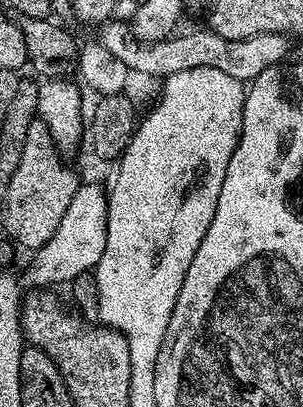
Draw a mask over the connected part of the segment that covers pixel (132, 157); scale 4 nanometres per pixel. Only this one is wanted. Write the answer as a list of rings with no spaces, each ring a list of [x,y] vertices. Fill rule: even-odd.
[[[188,68],[188,72],[176,72],[161,83],[162,95],[158,103],[150,110],[150,115],[143,117],[138,123],[128,148],[117,163],[118,175],[114,178],[114,187],[109,187],[106,203],[108,204],[108,240],[104,244],[104,256],[100,256],[92,273],[100,288],[100,312],[98,318],[101,325],[120,332],[134,334],[134,358],[136,366],[150,366],[152,356],[160,356],[162,335],[168,328],[168,320],[176,308],[176,296],[180,296],[180,288],[184,284],[184,276],[188,276],[188,264],[192,264],[192,256],[196,256],[196,248],[200,248],[200,240],[204,240],[204,232],[208,232],[208,224],[212,224],[212,216],[216,216],[216,200],[220,200],[220,187],[224,185],[224,172],[228,172],[228,160],[232,160],[232,152],[238,143],[242,131],[244,116],[244,100],[246,90],[243,83],[232,76],[220,72],[220,68]]]

